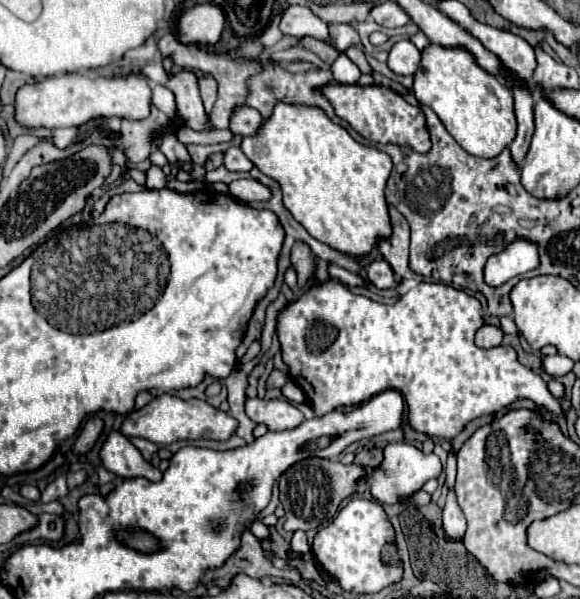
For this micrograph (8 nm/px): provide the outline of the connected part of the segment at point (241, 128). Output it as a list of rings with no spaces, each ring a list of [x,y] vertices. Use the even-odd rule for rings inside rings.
[[[242,106],[238,108],[238,112],[234,112],[234,116],[230,118],[230,130],[234,134],[242,134],[242,136],[252,136],[256,134],[256,130],[262,124],[262,116],[256,108],[250,106]]]

